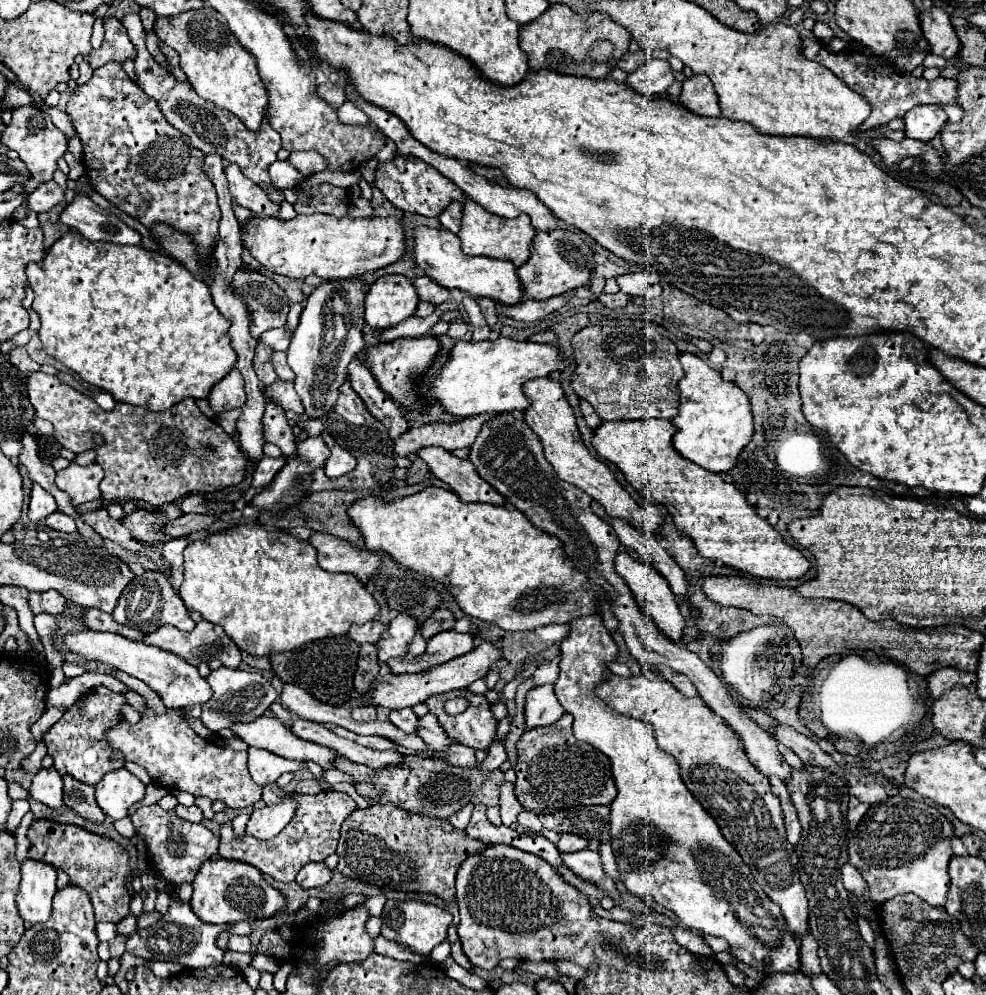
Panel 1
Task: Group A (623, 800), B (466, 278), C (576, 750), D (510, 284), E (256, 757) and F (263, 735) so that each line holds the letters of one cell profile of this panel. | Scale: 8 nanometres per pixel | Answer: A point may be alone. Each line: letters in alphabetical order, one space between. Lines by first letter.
A
B D
C
E
F

